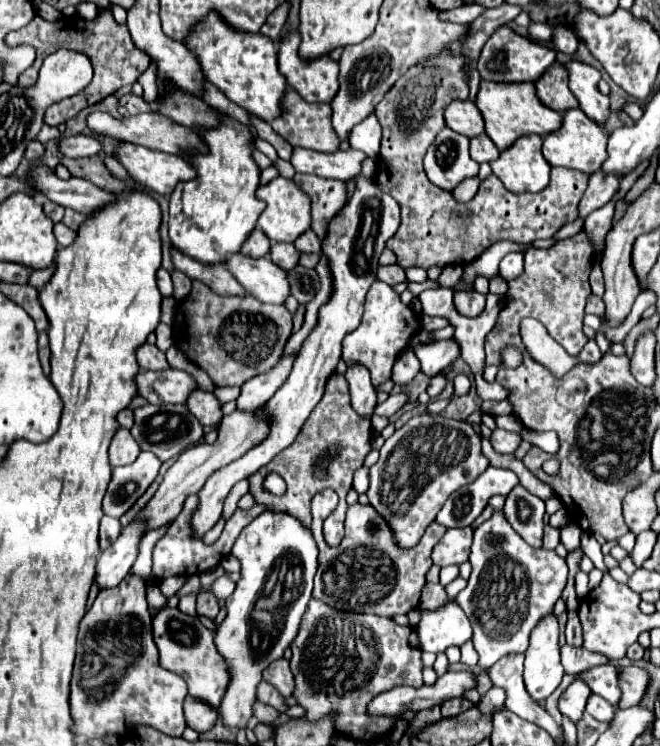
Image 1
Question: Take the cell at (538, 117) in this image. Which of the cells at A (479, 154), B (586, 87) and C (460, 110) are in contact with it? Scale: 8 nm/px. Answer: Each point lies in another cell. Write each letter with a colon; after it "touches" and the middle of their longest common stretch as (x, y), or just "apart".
A: touches (492, 141)
B: apart
C: touches (480, 115)

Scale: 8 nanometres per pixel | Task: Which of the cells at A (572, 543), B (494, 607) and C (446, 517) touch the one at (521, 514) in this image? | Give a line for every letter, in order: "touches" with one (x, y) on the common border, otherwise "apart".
A: apart
B: touches (509, 523)
C: touches (512, 489)

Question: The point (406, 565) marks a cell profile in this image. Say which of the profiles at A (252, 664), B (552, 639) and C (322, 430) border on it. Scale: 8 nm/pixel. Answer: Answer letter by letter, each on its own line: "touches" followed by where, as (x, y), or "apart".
A: touches (317, 560)
B: apart
C: touches (314, 496)

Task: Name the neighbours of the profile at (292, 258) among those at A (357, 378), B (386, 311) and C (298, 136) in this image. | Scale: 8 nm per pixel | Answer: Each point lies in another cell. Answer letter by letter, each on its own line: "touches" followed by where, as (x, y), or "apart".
A: apart
B: apart
C: apart

